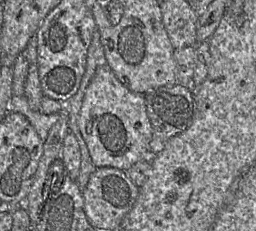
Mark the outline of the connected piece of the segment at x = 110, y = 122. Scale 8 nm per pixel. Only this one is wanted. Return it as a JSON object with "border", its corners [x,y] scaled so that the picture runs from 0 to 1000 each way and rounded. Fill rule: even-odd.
{"border":[[[422,277],[375,303],[336,385],[305,541],[375,727],[441,723],[492,740],[531,701],[582,684],[594,545],[563,411],[484,372]]]}

